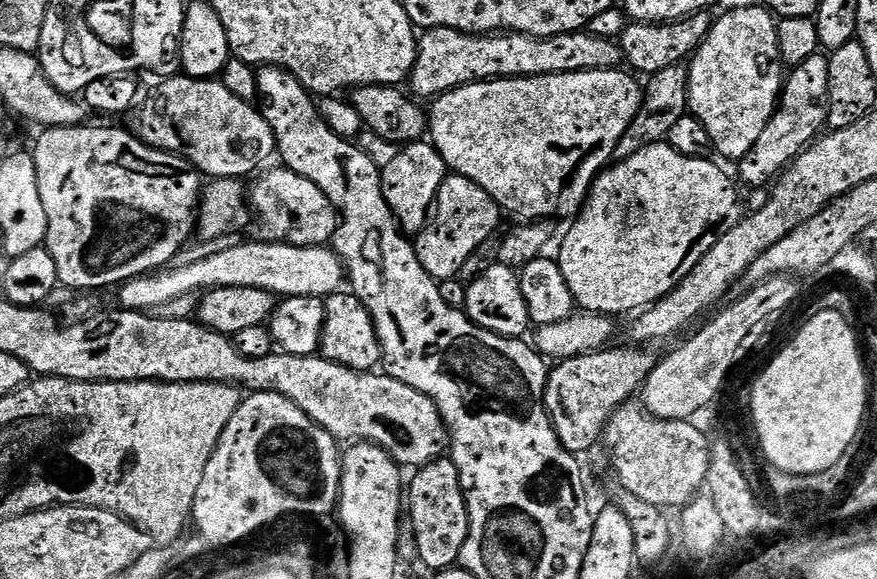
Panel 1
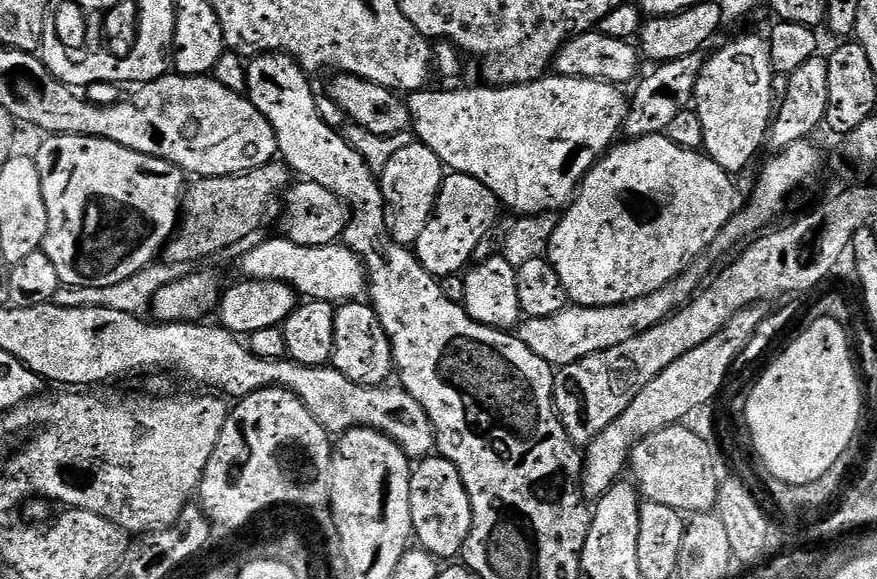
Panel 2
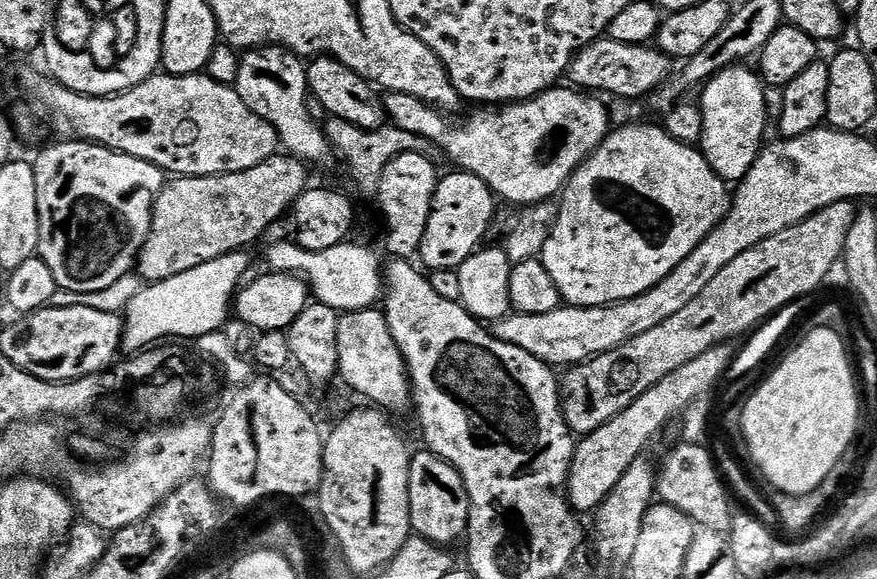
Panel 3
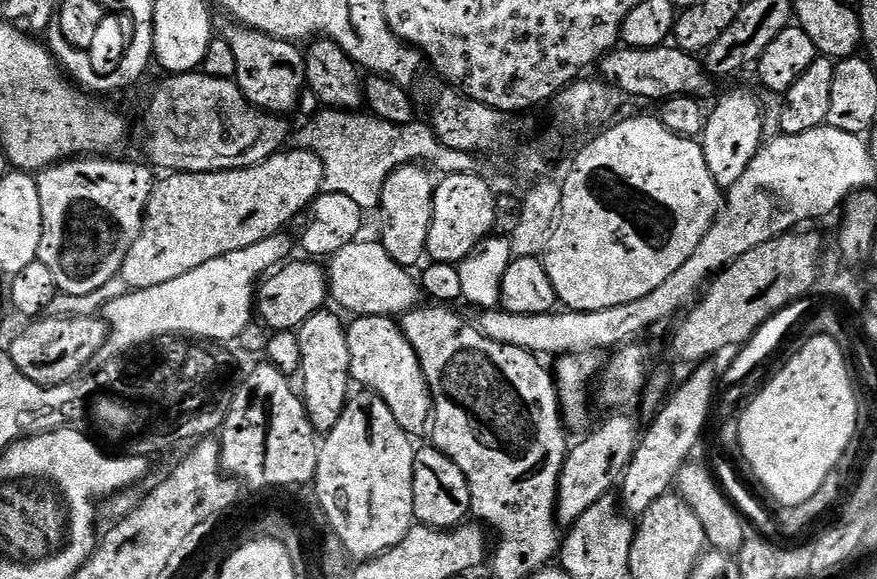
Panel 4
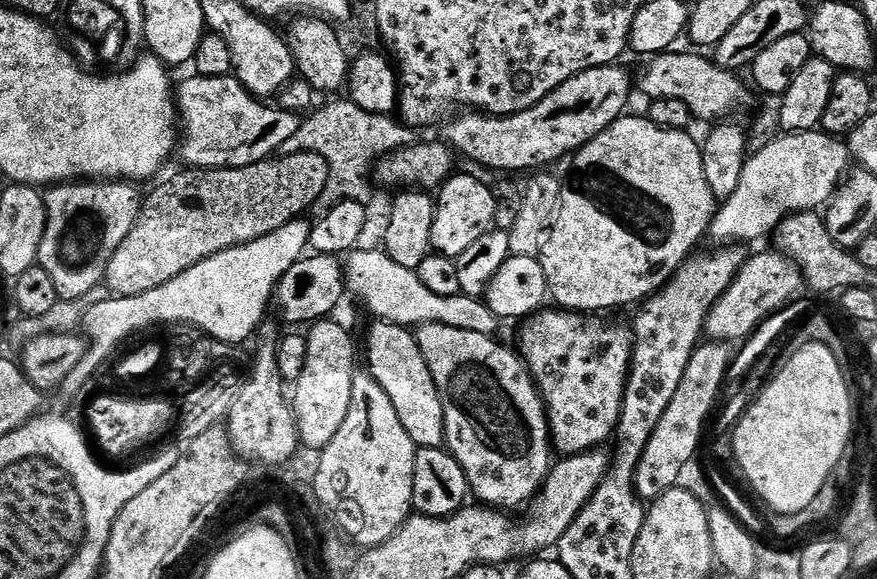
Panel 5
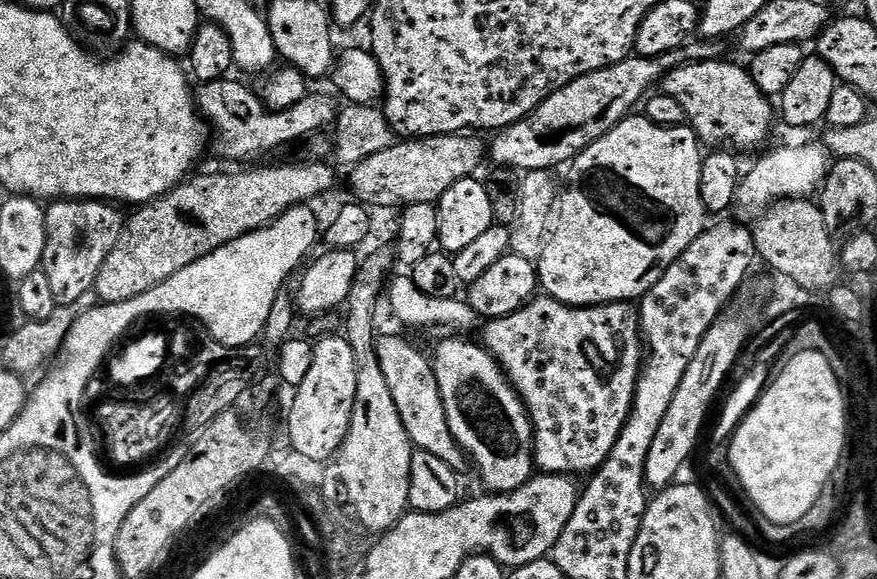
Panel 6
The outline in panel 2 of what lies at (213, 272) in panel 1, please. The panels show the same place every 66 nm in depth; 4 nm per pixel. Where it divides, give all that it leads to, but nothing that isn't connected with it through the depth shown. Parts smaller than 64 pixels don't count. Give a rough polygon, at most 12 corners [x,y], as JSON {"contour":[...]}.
{"contour":[[264,240],[241,258],[247,279],[310,300],[356,302],[364,261],[340,242]]}

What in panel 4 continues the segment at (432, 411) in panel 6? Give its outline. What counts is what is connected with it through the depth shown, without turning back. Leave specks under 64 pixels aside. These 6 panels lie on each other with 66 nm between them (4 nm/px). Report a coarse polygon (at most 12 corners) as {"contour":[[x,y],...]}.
{"contour":[[390,316],[347,325],[351,379],[376,392],[409,436],[432,391]]}

